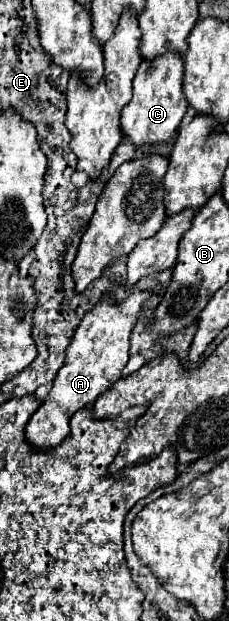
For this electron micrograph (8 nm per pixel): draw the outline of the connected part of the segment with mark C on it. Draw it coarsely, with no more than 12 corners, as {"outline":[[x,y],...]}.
{"outline":[[177,52],[143,60],[121,130],[135,148],[177,136],[187,112]]}

